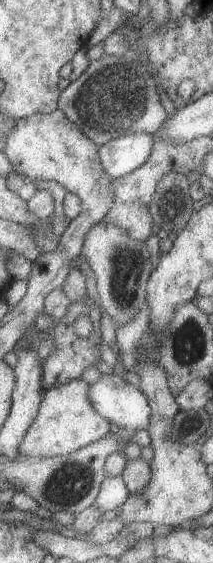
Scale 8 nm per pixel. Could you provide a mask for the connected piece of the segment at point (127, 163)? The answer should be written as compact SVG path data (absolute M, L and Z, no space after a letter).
M128 133L98 147L98 158L106 177L117 179L137 169L148 159L154 139L148 133Z

